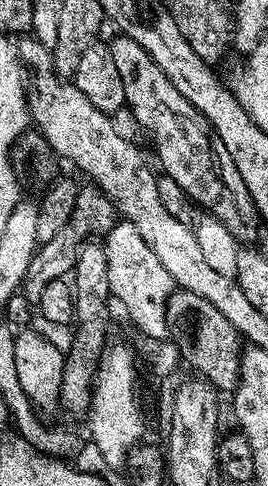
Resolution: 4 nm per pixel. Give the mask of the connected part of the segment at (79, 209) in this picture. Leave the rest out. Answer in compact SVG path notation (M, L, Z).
M87 186L79 188L76 204L72 211L72 218L70 218L64 228L61 228L56 233L55 238L39 246L28 265L28 271L22 281L20 293L29 301L32 307L41 304L43 291L50 282L63 280L73 272L75 261L78 258L77 246L87 239L105 236L118 220L117 209L110 201L110 198L104 196L101 189L97 186Z

